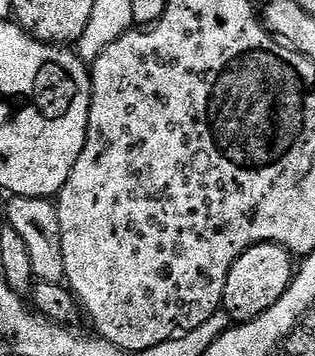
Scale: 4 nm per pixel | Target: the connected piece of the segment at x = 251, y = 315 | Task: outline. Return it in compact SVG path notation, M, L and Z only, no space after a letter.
M273 243L254 245L246 249L233 263L231 270L227 272L223 303L221 306L222 312L226 313L232 322L242 323L257 319L265 311L269 311L269 307L276 305L281 299L281 295L285 295L285 291L291 286L293 276L293 265L291 269L291 261L293 262L292 254L281 248L280 245L274 245Z

